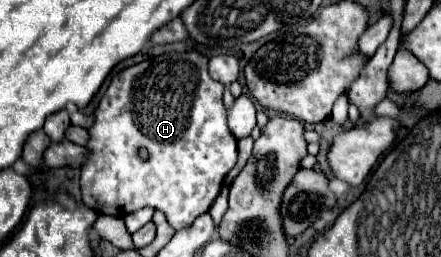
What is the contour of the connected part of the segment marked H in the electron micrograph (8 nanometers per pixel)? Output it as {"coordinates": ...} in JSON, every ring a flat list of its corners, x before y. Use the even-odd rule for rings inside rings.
{"coordinates":[[198,52,162,54,118,72,94,112,96,120,90,128,90,142,86,144,92,156,82,166,80,178,84,204,98,214,118,218,150,206,162,210,174,230,190,226,200,214,208,212,238,158,238,144,226,124,228,112,222,104,222,94,224,84,208,76,208,58],[142,146,150,152,148,162,138,158,138,148]]}

